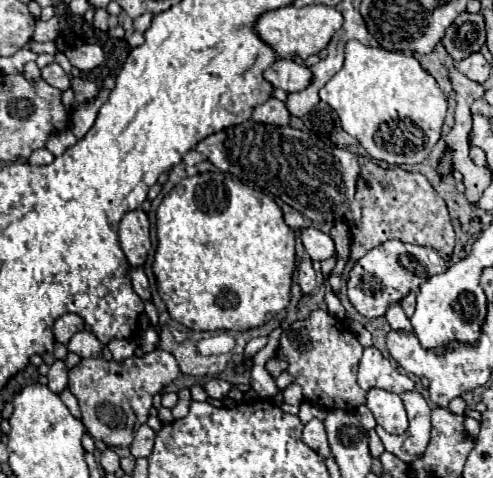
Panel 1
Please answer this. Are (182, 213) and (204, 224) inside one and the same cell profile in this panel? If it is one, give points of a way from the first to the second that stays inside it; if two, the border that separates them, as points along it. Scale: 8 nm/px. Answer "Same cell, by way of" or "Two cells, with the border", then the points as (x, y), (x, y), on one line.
Same cell, by way of (194, 219)

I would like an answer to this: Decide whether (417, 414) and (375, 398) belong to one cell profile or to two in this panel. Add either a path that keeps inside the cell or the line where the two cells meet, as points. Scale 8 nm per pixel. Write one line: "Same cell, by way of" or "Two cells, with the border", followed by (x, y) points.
Two cells, with the border (377, 424), (382, 426), (388, 434), (395, 435), (396, 438), (408, 430), (407, 412), (400, 395)

